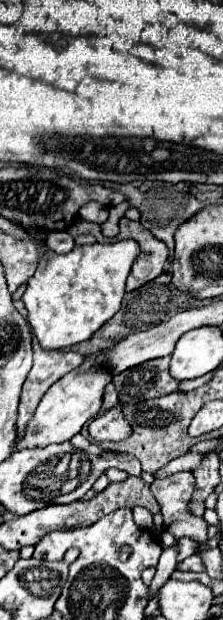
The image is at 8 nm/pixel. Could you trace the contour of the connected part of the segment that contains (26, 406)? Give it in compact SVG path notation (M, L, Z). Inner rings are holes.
M33 340L33 368L23 384L21 404L19 404L19 420L17 432L21 434L31 420L37 404L41 402L43 394L51 384L55 384L61 376L71 372L83 362L83 356L77 352L59 352L59 350L45 350Z

